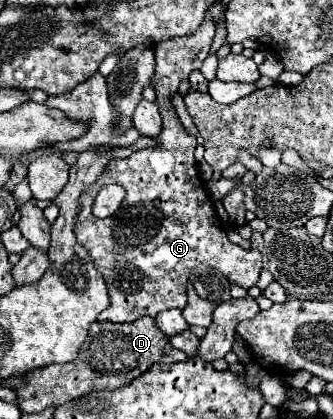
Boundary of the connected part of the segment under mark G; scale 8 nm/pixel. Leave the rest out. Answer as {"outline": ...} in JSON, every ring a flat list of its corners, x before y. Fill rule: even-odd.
{"outline":[[205,16,197,36,183,36,159,42,155,48,157,70,151,86,157,90,157,104,165,120,163,132,157,138,159,146,133,152,129,158,115,158,109,162,105,174,81,198,81,212,75,224,75,236,93,258,95,268,105,276,109,288,109,308,99,314,99,320,133,322,141,316,157,316,163,310,183,310,187,302,187,280,195,264,205,262,223,276,243,288,251,288,259,280,261,252,243,250,229,242,221,222,215,216,213,202,199,178,195,166,197,140,185,132,171,104,171,94,189,72,199,70,209,54,215,36,215,24],[105,184,119,184,125,188,123,214,111,218,95,218,91,204,95,194]]}

